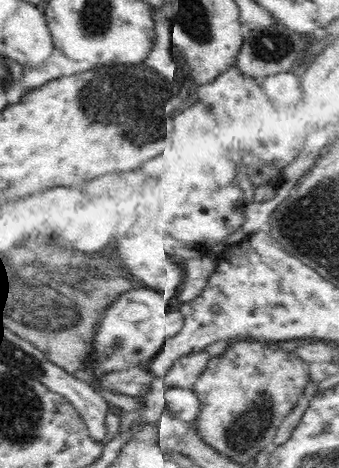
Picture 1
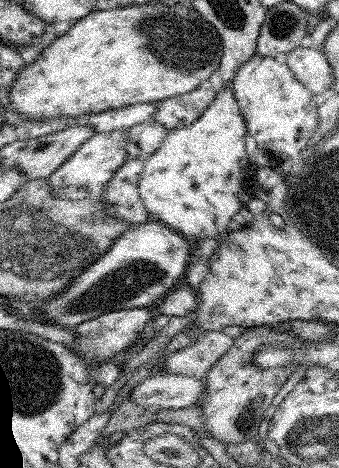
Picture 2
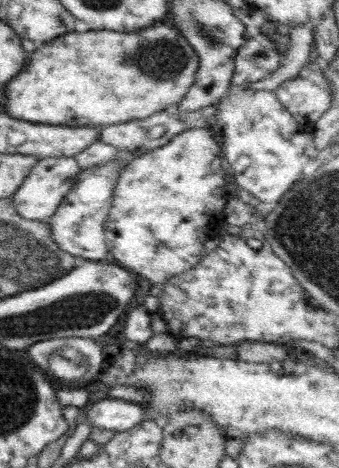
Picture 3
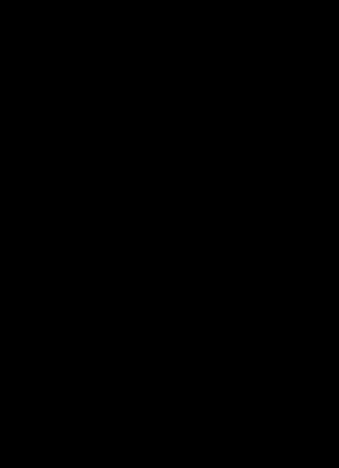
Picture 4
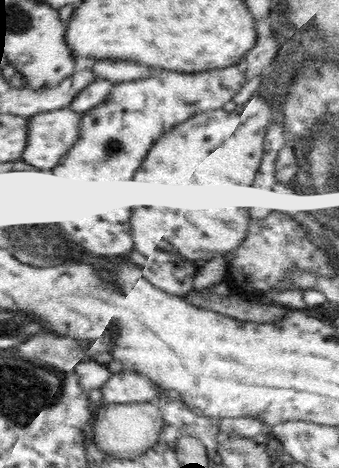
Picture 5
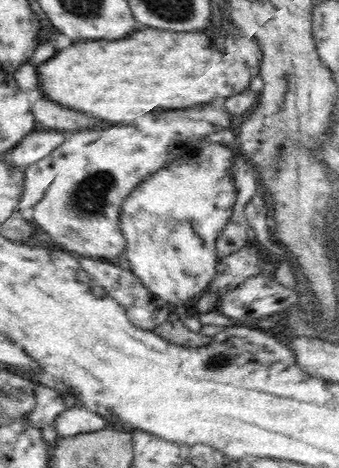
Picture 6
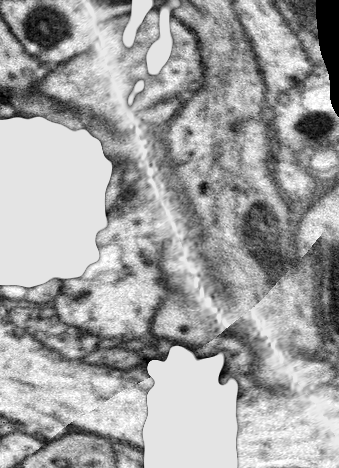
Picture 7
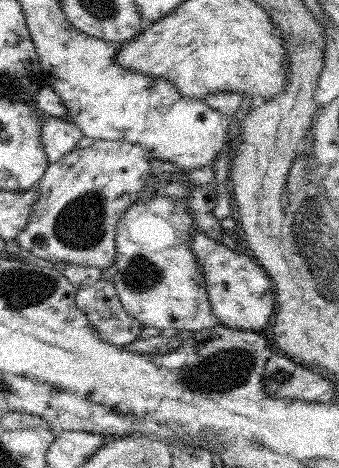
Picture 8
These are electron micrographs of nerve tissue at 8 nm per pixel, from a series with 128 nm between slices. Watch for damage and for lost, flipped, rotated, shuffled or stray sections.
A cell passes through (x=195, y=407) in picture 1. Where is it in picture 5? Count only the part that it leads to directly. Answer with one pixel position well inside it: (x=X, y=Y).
(x=130, y=387)

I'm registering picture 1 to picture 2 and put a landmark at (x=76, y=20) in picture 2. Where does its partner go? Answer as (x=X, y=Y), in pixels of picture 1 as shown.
(x=47, y=80)

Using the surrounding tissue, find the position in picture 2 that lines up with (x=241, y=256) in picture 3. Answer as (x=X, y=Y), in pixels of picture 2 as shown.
(x=273, y=236)

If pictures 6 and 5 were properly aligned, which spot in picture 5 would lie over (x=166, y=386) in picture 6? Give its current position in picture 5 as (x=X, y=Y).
(x=198, y=363)

